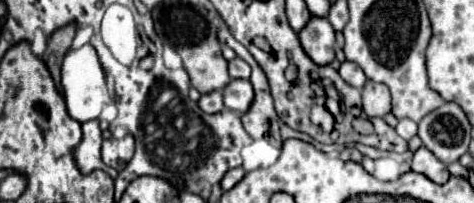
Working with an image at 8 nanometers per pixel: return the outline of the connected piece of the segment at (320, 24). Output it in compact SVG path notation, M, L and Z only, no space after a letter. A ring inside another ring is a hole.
M312 16L298 36L302 48L316 64L322 66L334 60L334 28L330 28L328 18Z

